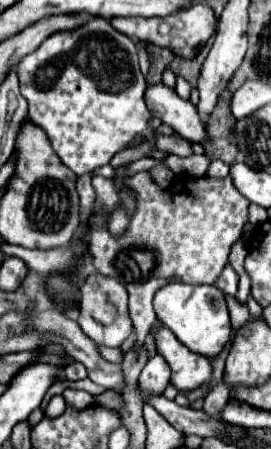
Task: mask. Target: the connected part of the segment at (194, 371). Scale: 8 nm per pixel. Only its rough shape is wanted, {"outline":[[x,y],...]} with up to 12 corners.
{"outline":[[161,326],[157,352],[171,384],[191,392],[211,380],[211,362]]}

